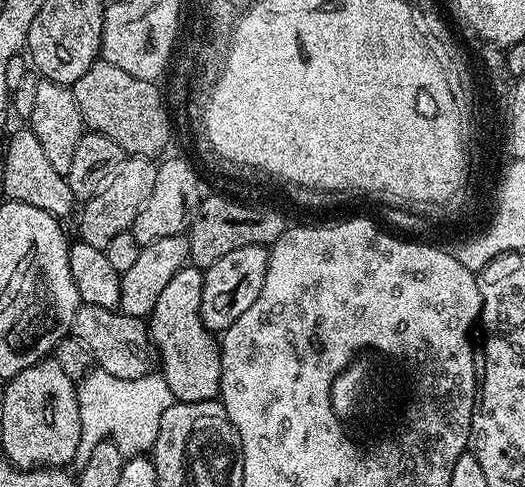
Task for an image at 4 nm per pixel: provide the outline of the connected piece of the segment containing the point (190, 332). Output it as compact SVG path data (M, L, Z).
M185 265L170 277L166 289L158 297L146 324L158 356L158 371L176 401L197 403L216 399L222 381L222 361L217 336L206 329L200 316L204 271L195 265Z

